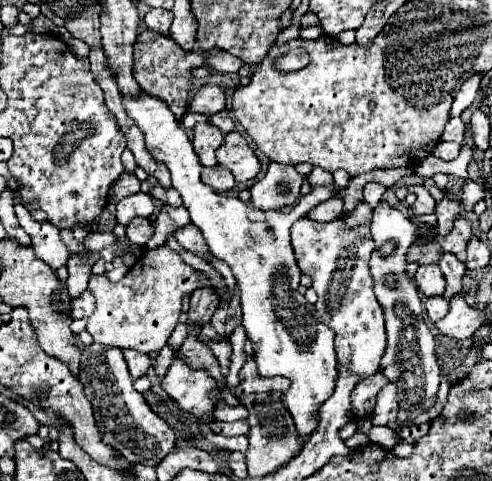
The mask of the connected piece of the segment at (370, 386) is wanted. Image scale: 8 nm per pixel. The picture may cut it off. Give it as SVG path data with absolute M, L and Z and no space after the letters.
M378 372L356 384L356 388L352 392L352 406L354 406L356 418L370 418L372 408L376 404L376 394L384 388L386 382L388 382L386 376L382 372Z

